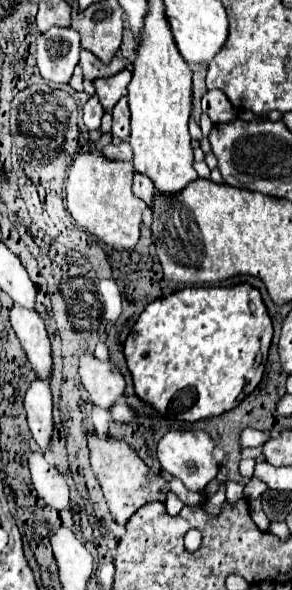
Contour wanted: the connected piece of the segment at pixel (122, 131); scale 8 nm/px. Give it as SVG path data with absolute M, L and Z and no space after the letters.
M126 96L114 106L114 124L112 124L112 136L118 136L120 140L126 140L130 136L130 110Z

